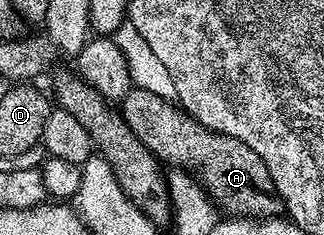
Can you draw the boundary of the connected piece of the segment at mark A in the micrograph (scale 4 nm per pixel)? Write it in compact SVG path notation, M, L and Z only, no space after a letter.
M132 86L130 91L124 93L121 114L125 125L129 125L132 133L151 150L156 159L173 163L171 165L174 168L194 175L220 212L227 211L223 213L241 219L274 219L284 210L283 201L275 192L275 186L269 177L269 169L265 169L265 163L261 161L261 157L257 157L257 153L253 153L253 149L249 149L249 145L222 135L219 131L210 131L172 100L163 99L157 93L149 93L149 89Z

